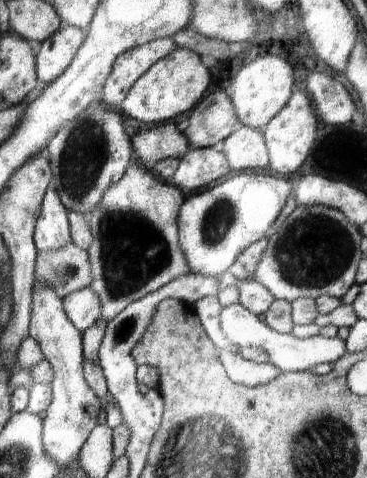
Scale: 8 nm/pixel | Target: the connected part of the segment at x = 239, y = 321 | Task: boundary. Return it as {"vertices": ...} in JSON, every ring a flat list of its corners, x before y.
{"vertices":[[240,302,222,308,220,325,229,343,239,349,245,347,262,348,270,356,269,362,273,363,281,373,309,371,309,368,313,368,317,364,334,364,347,352,346,342,338,337,328,339,317,336,308,340,295,337,292,333,277,333,267,324,266,318,258,318,253,315]]}

